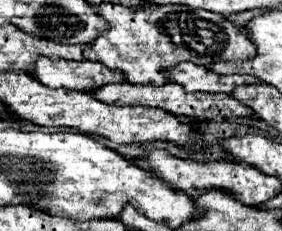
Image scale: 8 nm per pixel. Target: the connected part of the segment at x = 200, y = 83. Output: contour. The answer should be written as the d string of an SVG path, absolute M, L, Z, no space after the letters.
M184 63L172 69L172 81L180 83L186 91L204 91L204 93L232 93L240 85L260 83L252 75L218 75L208 67Z

